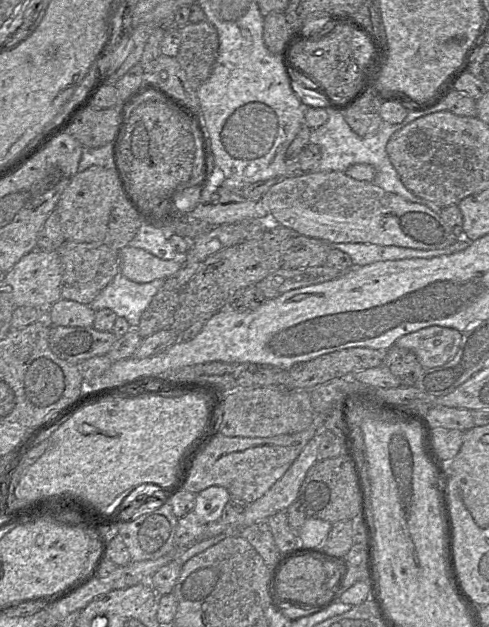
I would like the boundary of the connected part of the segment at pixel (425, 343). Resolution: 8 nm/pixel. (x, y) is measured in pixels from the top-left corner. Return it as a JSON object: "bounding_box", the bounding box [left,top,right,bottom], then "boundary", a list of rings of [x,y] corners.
{"bounding_box":[395,326,462,368],"boundary":[[[430,326],[399,338],[395,345],[412,351],[424,368],[436,368],[457,354],[462,332],[453,328]]]}

